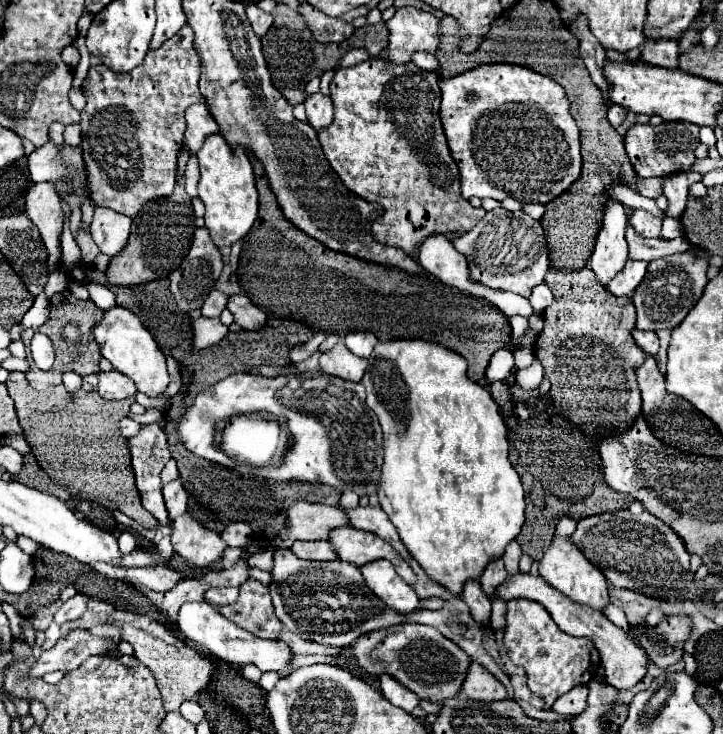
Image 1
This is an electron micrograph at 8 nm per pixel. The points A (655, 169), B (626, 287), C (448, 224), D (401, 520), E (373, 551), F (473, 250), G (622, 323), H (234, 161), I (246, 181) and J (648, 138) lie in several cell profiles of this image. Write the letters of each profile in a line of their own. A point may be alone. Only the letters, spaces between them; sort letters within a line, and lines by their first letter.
A J
B
C
D
E
F
G
H I

